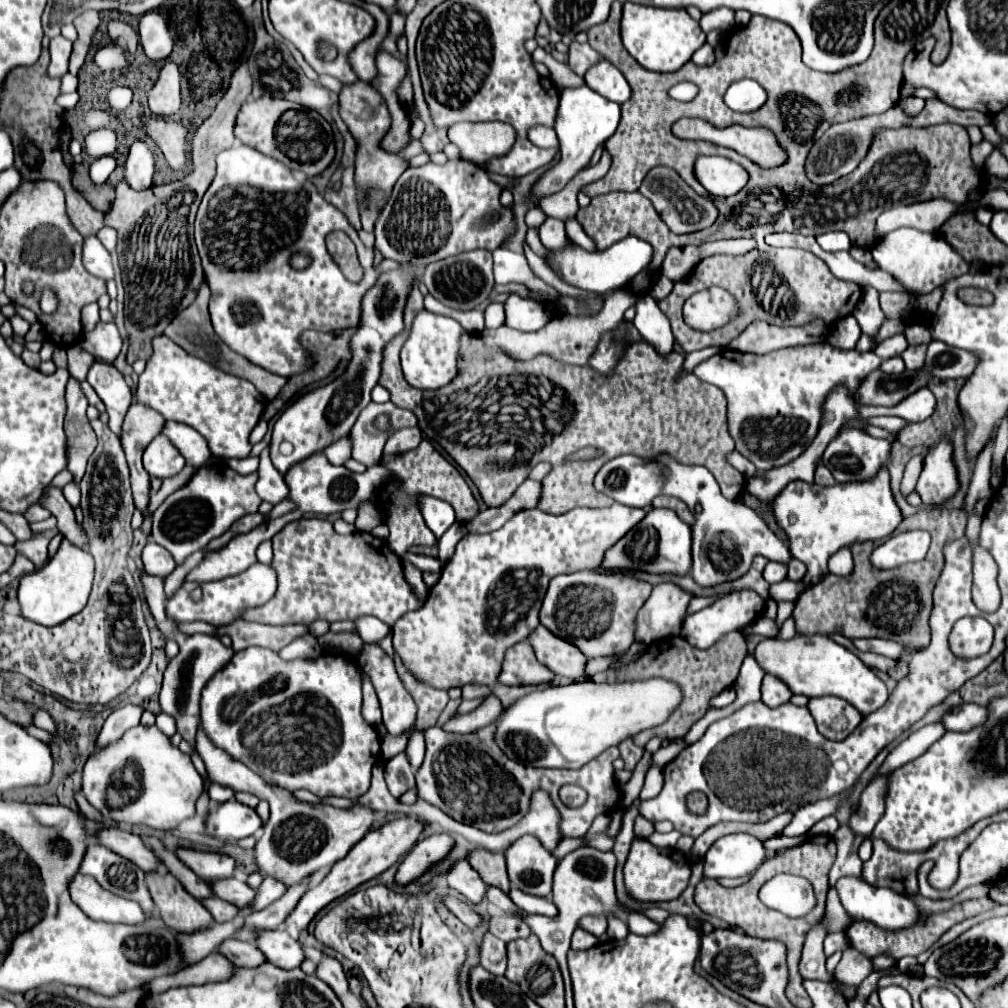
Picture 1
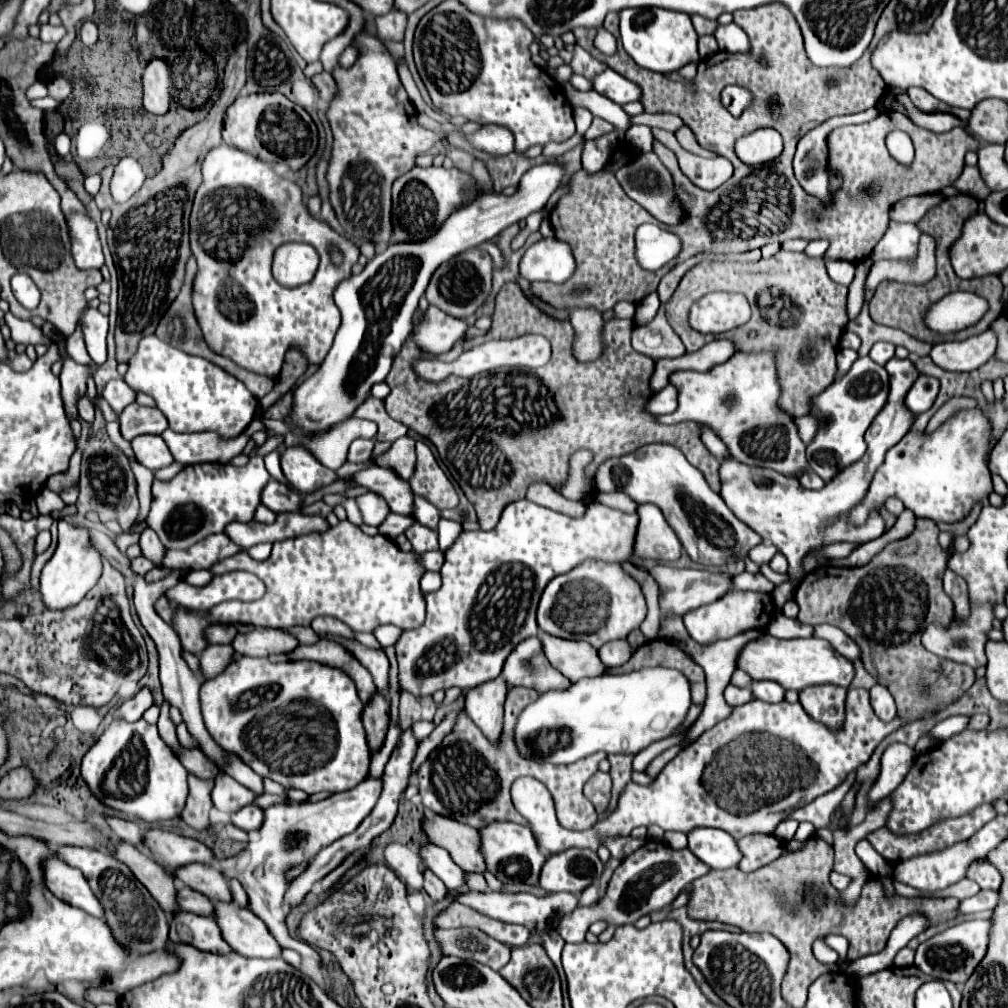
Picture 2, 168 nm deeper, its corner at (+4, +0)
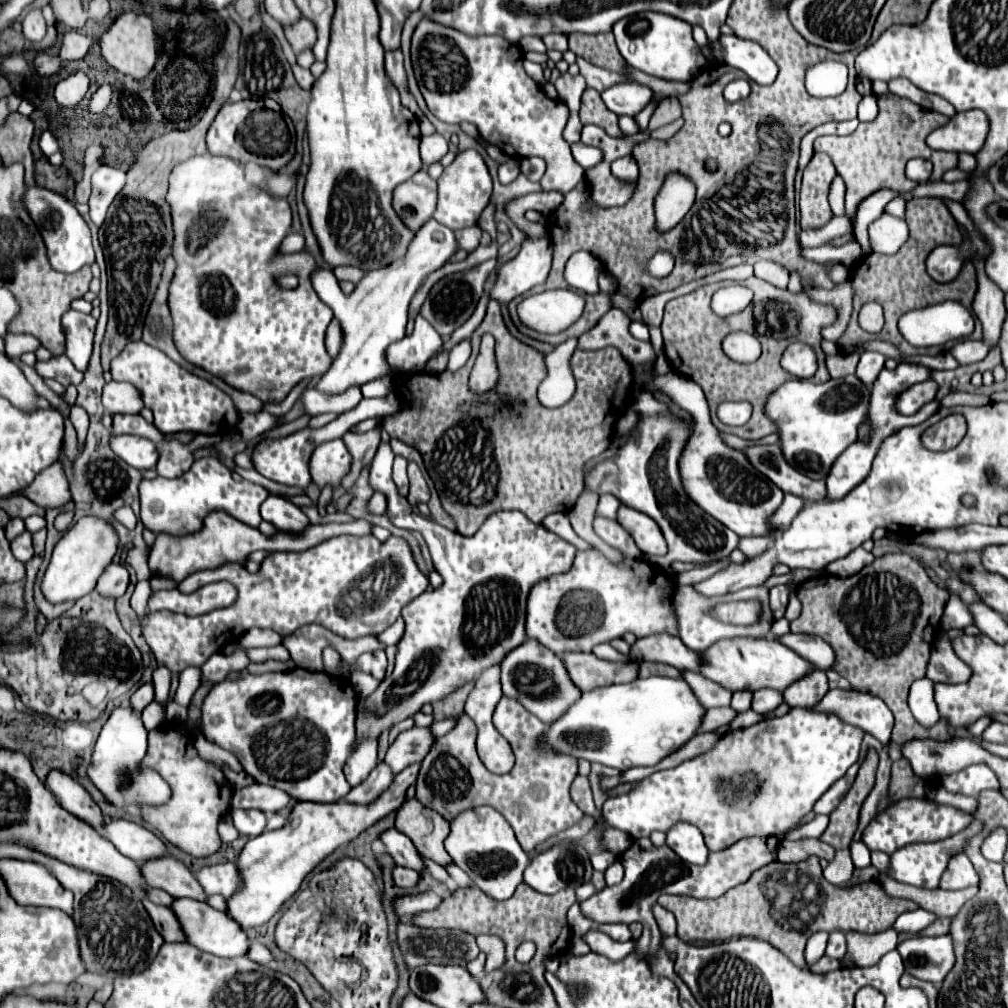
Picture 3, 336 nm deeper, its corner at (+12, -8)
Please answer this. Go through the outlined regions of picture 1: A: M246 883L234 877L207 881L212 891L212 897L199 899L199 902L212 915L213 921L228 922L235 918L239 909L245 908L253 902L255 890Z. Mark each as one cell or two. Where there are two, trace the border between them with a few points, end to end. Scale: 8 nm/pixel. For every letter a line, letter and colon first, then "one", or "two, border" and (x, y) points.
A: two, border (212, 895), (228, 901), (238, 909)

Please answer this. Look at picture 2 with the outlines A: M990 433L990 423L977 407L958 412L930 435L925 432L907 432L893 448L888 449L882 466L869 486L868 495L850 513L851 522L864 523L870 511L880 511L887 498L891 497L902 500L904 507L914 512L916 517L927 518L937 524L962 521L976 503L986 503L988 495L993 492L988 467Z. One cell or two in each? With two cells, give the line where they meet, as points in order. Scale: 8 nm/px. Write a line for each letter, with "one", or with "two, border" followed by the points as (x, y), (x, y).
A: one

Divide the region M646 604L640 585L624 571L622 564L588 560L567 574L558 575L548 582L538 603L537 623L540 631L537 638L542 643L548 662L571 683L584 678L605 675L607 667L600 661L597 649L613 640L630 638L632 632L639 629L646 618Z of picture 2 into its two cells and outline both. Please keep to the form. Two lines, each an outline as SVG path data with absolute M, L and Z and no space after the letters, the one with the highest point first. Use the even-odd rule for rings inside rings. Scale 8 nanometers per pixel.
M588 560L548 582L537 609L539 629L551 636L588 642L596 649L613 640L628 639L647 613L640 585L620 563Z
M541 630L537 638L548 662L571 683L605 675L607 667L600 661L597 649L588 642L558 638Z

